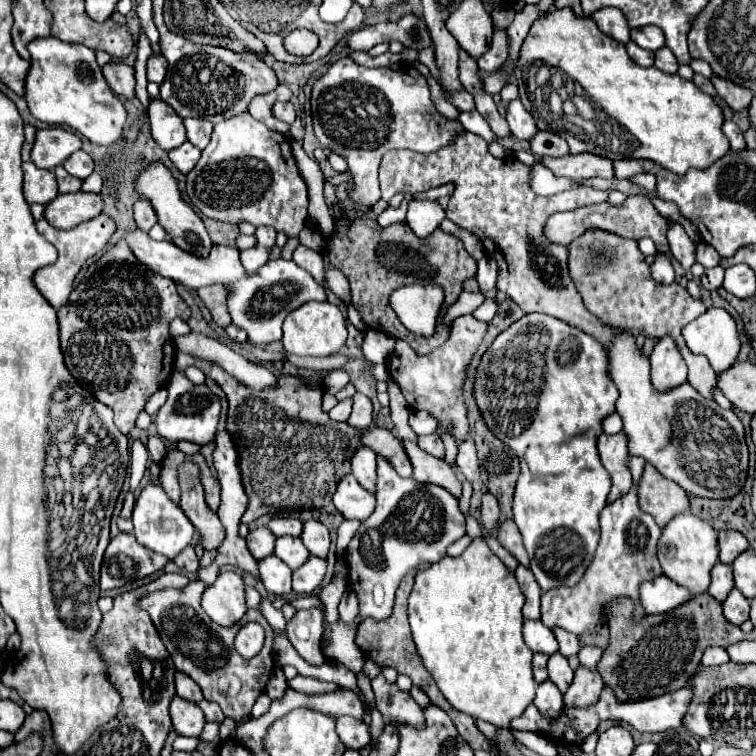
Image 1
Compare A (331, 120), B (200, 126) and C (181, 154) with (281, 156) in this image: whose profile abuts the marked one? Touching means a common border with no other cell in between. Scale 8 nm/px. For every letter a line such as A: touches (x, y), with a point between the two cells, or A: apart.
A: apart
B: touches (210, 138)
C: touches (196, 163)

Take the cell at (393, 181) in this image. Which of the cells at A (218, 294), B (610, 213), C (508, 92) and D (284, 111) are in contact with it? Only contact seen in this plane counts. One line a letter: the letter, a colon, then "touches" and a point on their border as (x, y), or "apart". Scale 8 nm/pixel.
A: apart
B: touches (565, 211)
C: apart
D: apart

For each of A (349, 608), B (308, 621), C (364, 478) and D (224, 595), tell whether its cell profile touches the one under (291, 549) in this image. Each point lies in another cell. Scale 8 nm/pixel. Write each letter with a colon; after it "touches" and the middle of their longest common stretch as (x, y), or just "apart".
A: apart
B: apart
C: apart
D: apart

